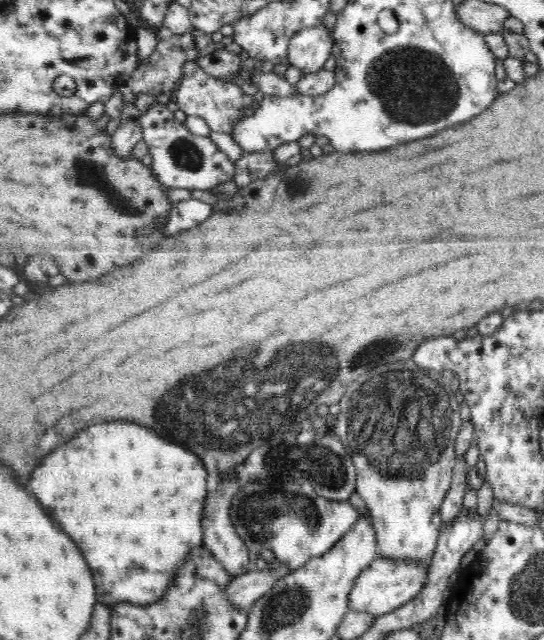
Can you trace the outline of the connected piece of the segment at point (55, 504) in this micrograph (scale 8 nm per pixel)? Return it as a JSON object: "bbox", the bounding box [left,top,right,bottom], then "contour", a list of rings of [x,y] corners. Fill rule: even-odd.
{"bbox":[25,421,208,607],"contour":[[[117,421],[117,423],[107,423],[107,425],[93,425],[91,429],[87,429],[87,433],[83,433],[83,437],[69,441],[67,445],[63,445],[63,449],[55,449],[55,453],[51,453],[51,457],[47,457],[47,461],[43,461],[43,465],[39,465],[39,469],[35,469],[25,491],[33,493],[43,511],[57,525],[61,525],[61,529],[79,545],[79,549],[83,549],[83,557],[87,557],[87,565],[90,566],[90,573],[93,574],[94,584],[97,586],[97,601],[107,607],[113,607],[123,602],[132,607],[141,607],[157,601],[164,594],[164,590],[167,589],[170,582],[169,574],[172,567],[177,562],[183,561],[189,551],[203,541],[201,523],[204,502],[208,495],[206,481],[207,470],[193,452],[189,452],[187,448],[183,449],[181,445],[175,445],[171,441],[163,441],[161,437],[155,437],[155,433],[151,433],[151,429],[143,429],[143,425],[131,425],[125,421]]]}

